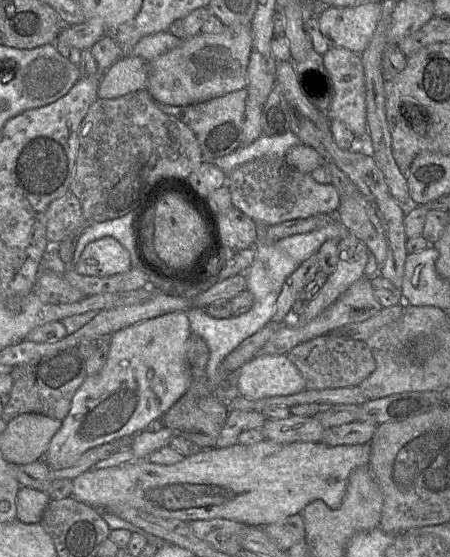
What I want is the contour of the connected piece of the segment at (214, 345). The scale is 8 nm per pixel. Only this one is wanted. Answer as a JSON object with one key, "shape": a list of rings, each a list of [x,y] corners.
{"shape":[[[256,233],[255,257],[252,265],[244,273],[247,290],[254,296],[251,309],[241,315],[231,316],[225,319],[216,319],[206,313],[204,308],[191,307],[186,311],[190,329],[202,337],[209,349],[209,359],[206,365],[206,374],[213,386],[213,394],[227,407],[227,405],[239,394],[236,383],[236,371],[225,374],[222,362],[241,342],[256,333],[269,323],[275,314],[277,298],[286,279],[299,267],[302,262],[297,262],[289,255],[280,251],[275,243],[259,241]]]}

